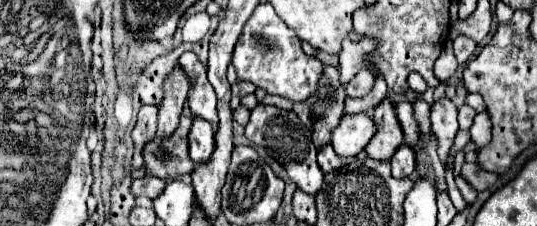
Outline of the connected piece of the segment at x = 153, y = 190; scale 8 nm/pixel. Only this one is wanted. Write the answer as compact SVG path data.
M140 177L140 179L134 179L132 181L132 195L134 197L140 197L140 195L146 195L150 199L156 199L160 195L160 191L164 191L166 187L166 181L162 179L156 179L156 177Z

